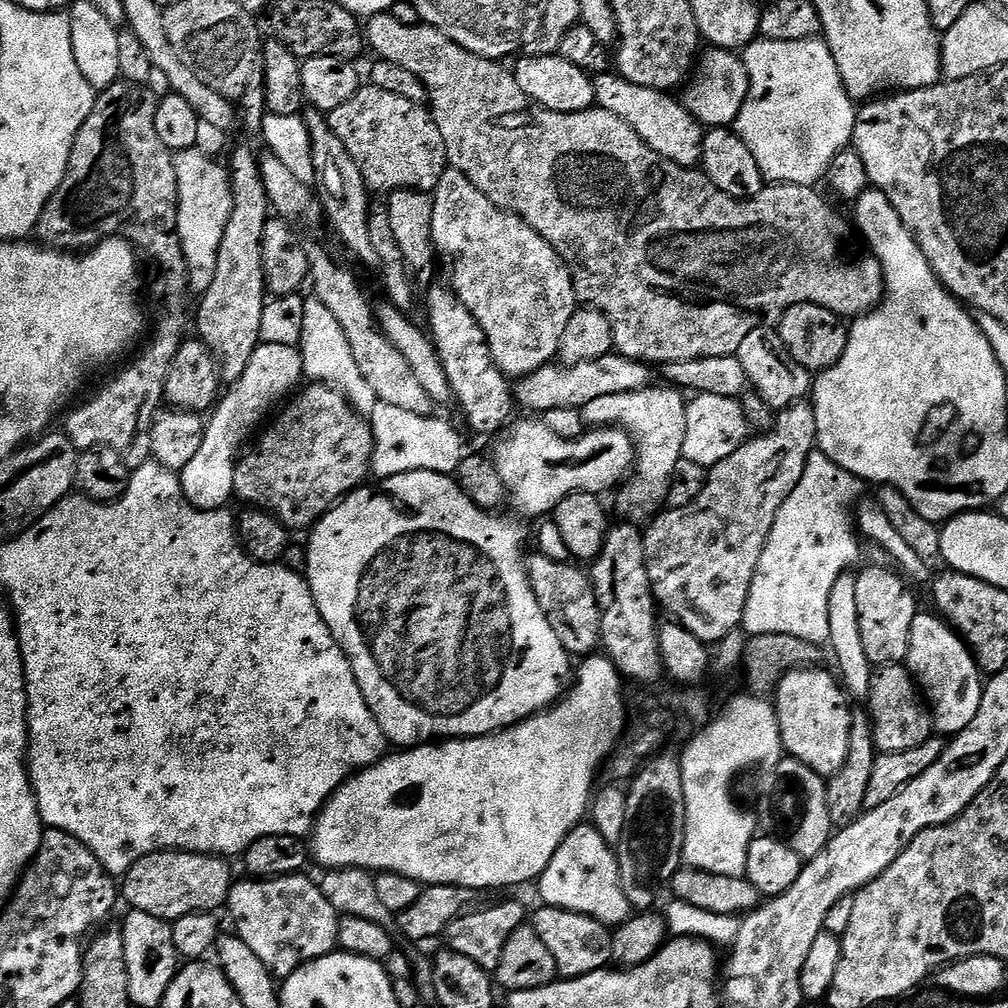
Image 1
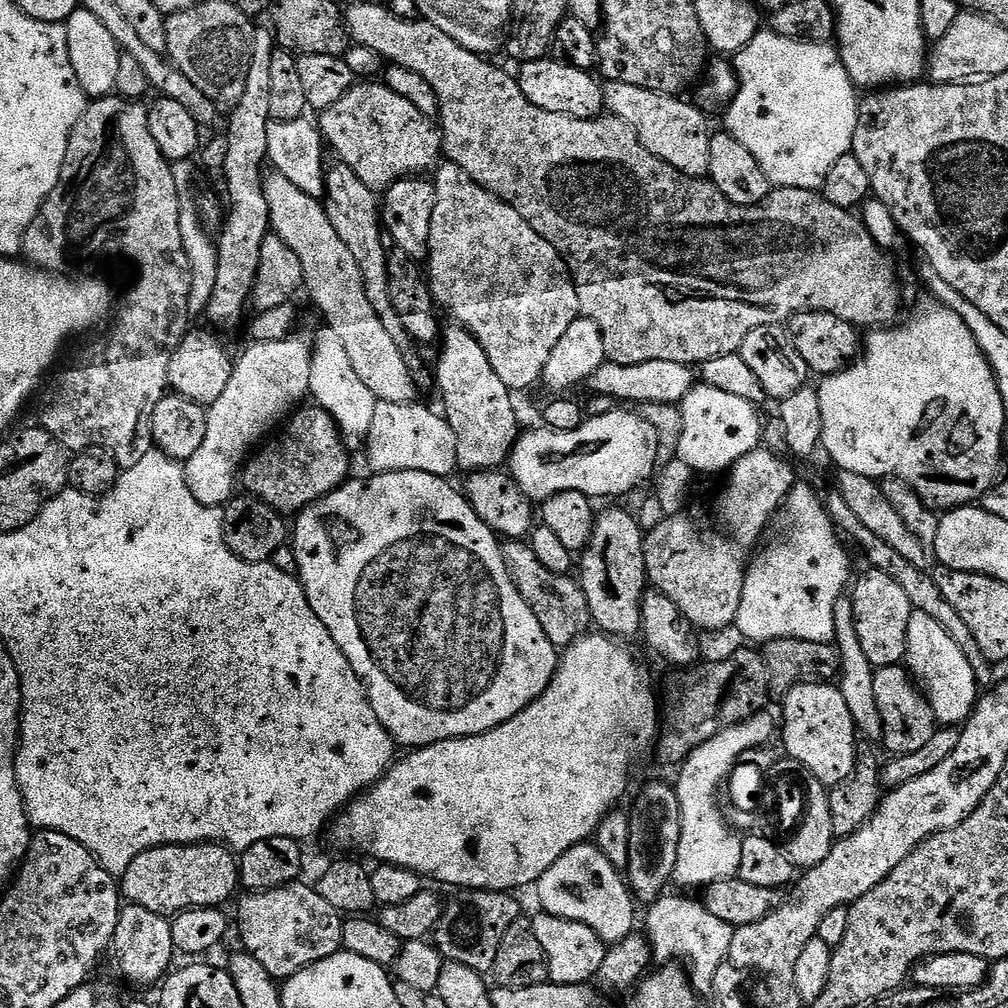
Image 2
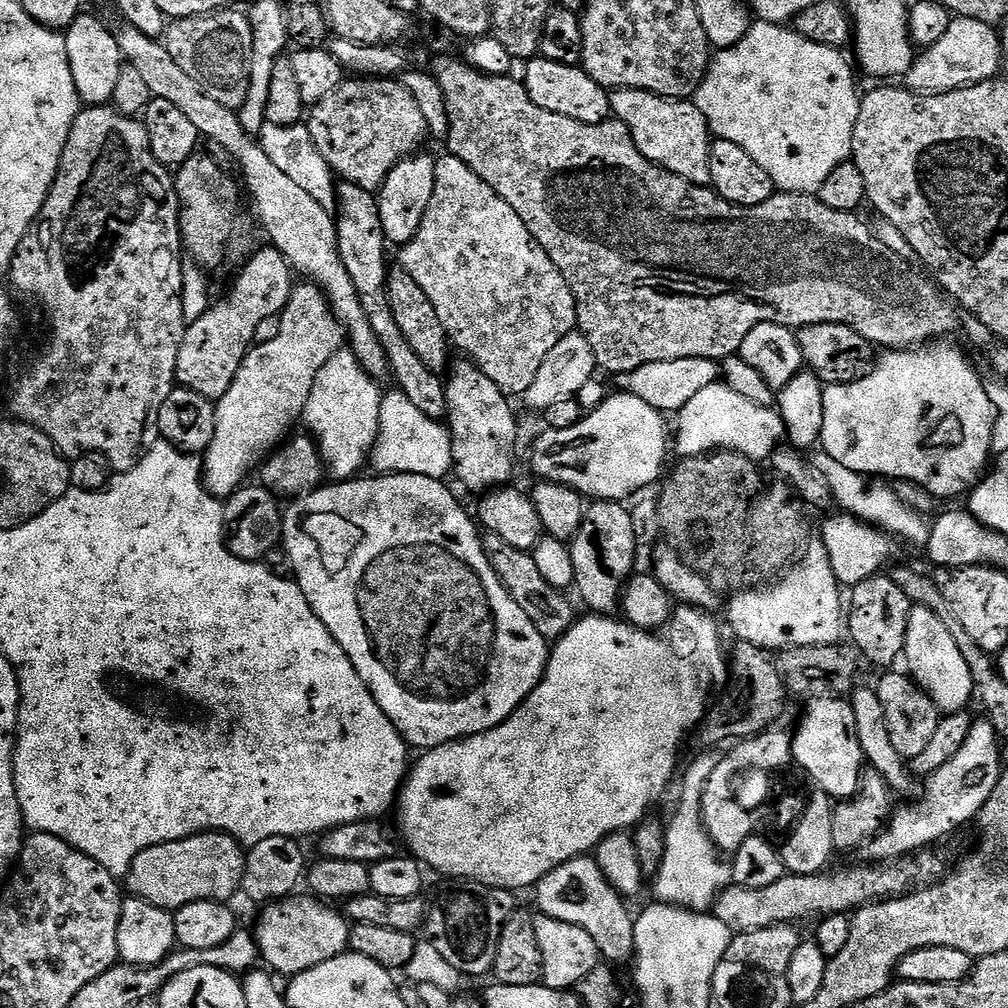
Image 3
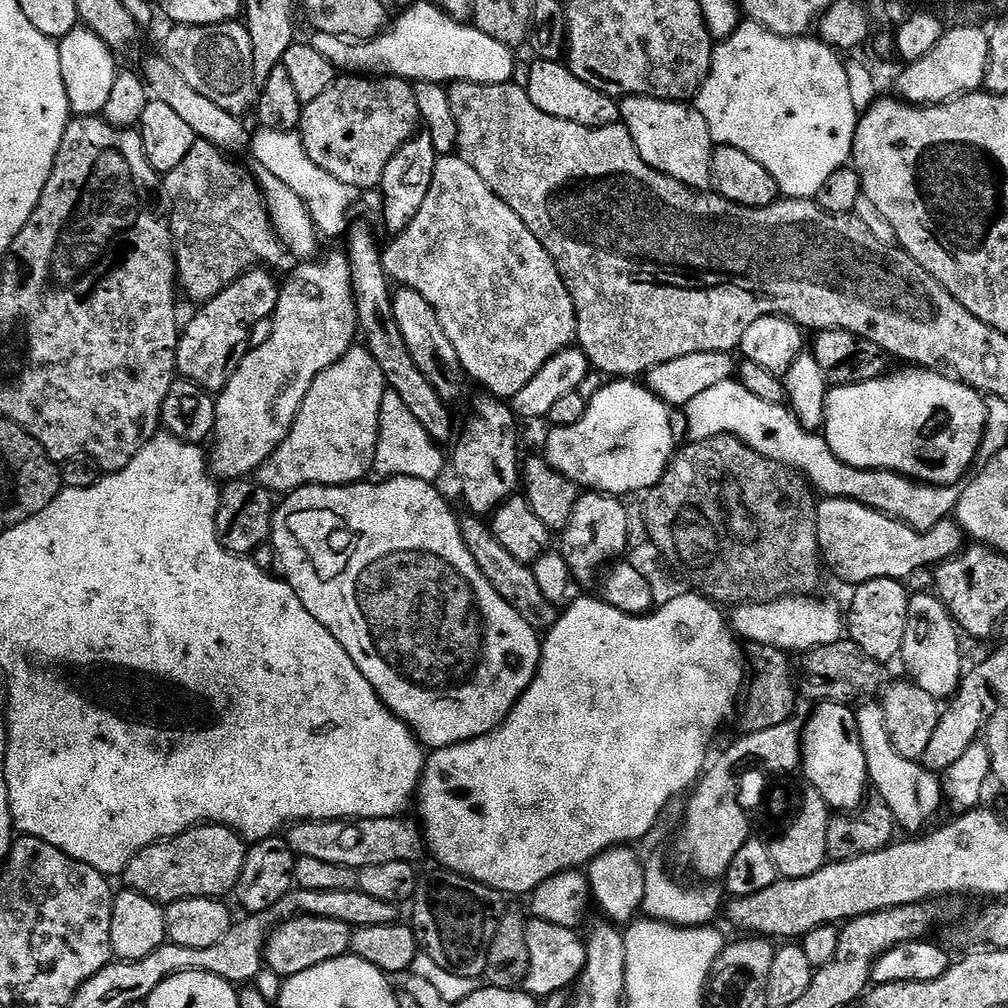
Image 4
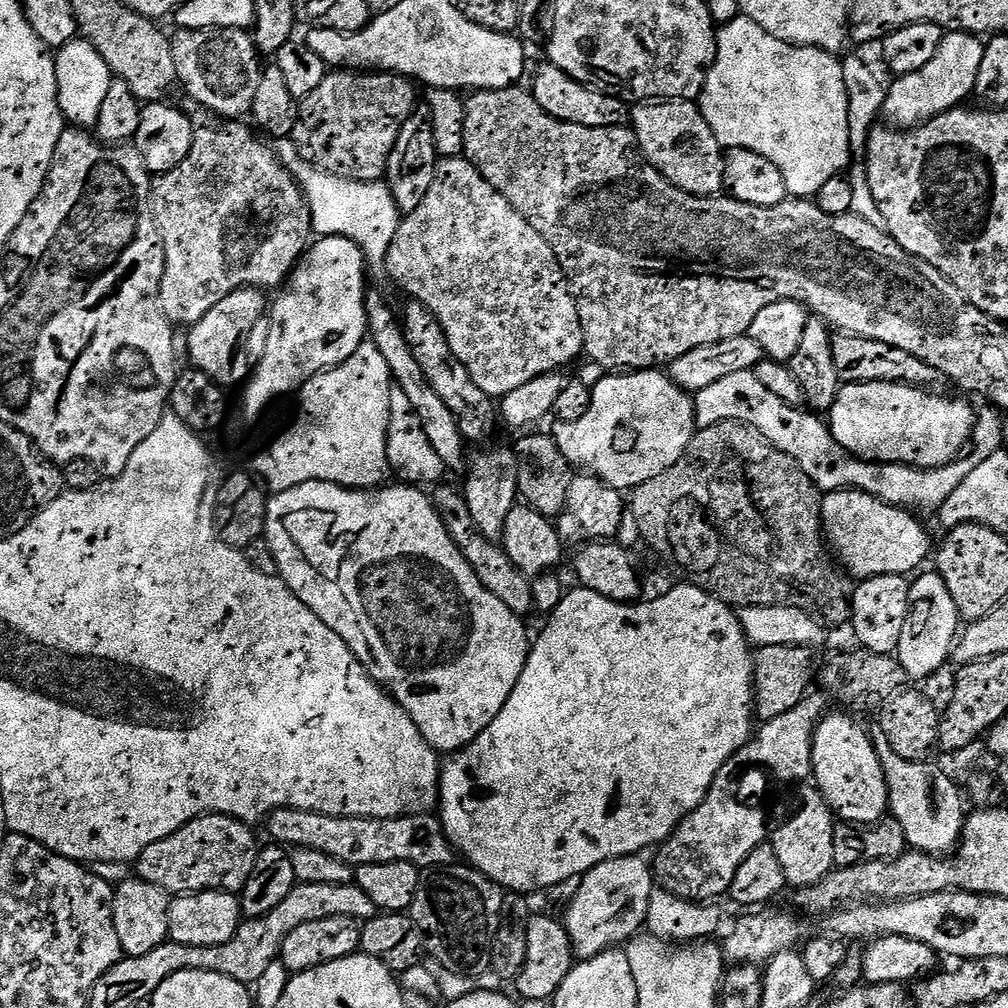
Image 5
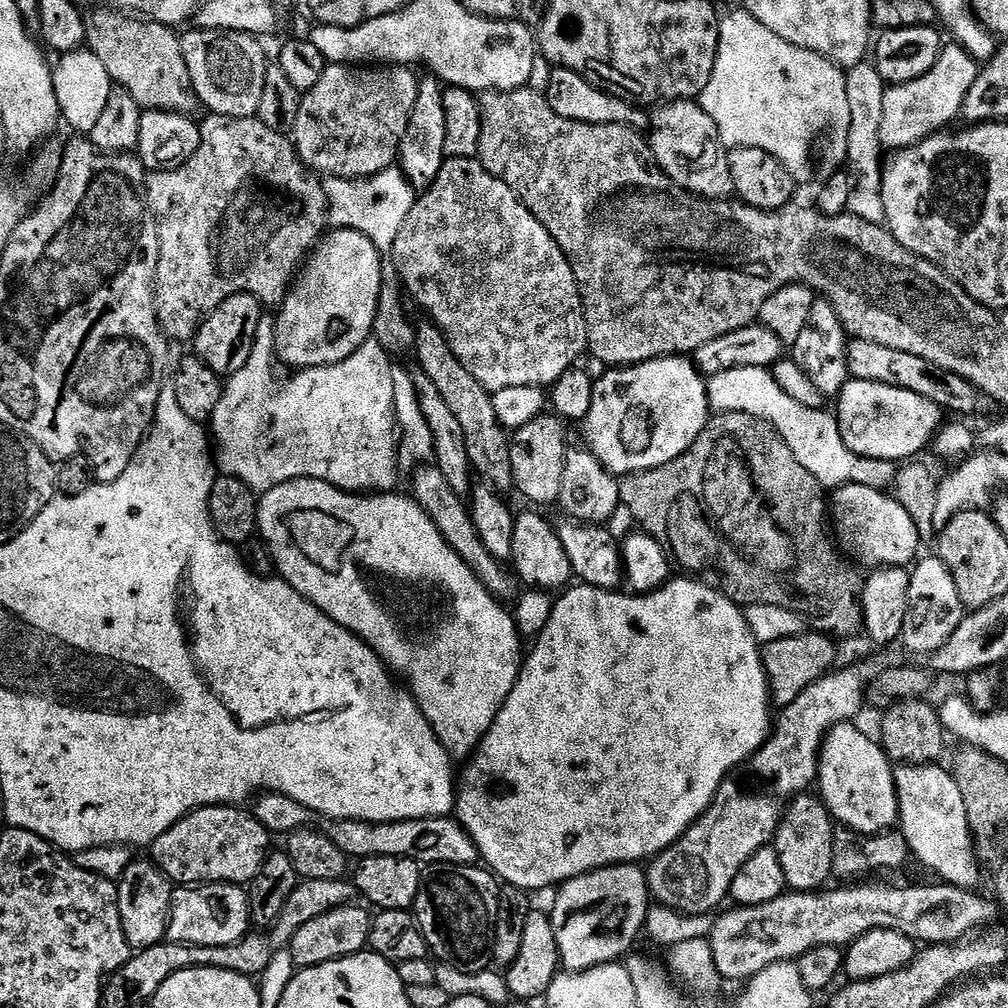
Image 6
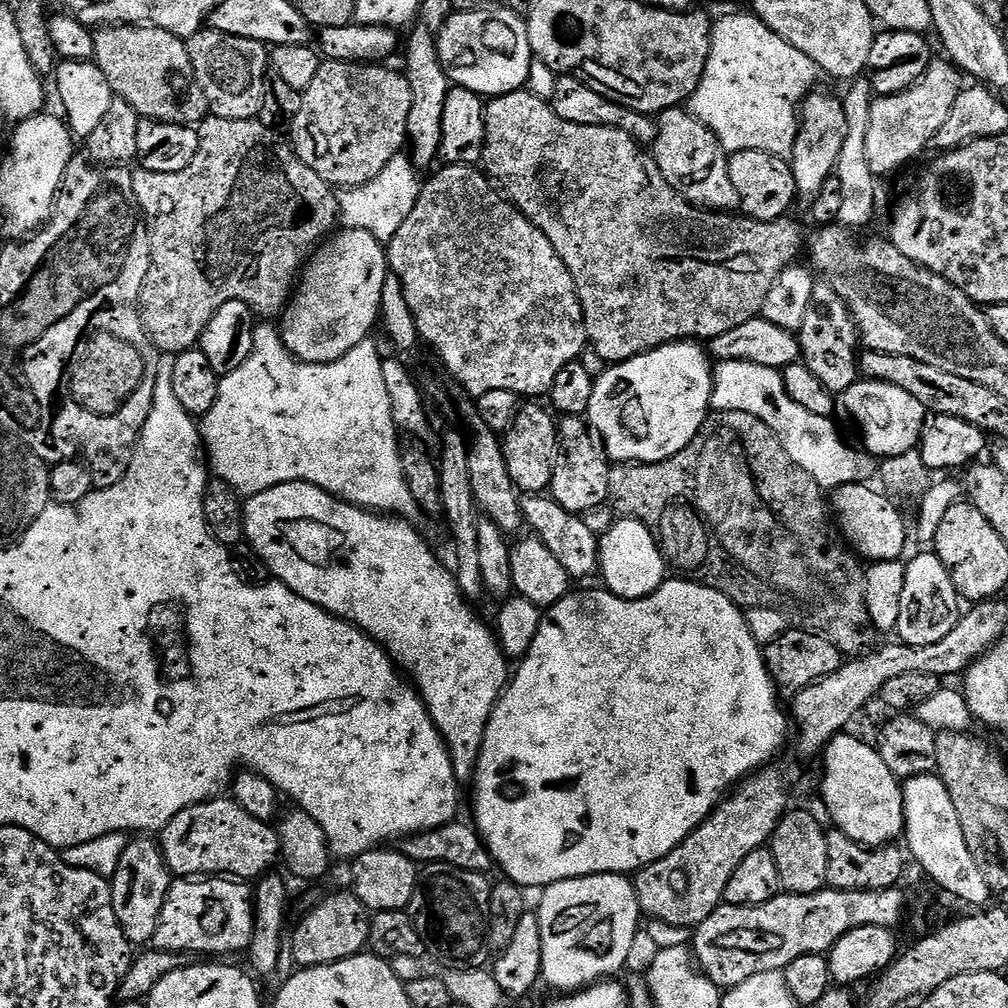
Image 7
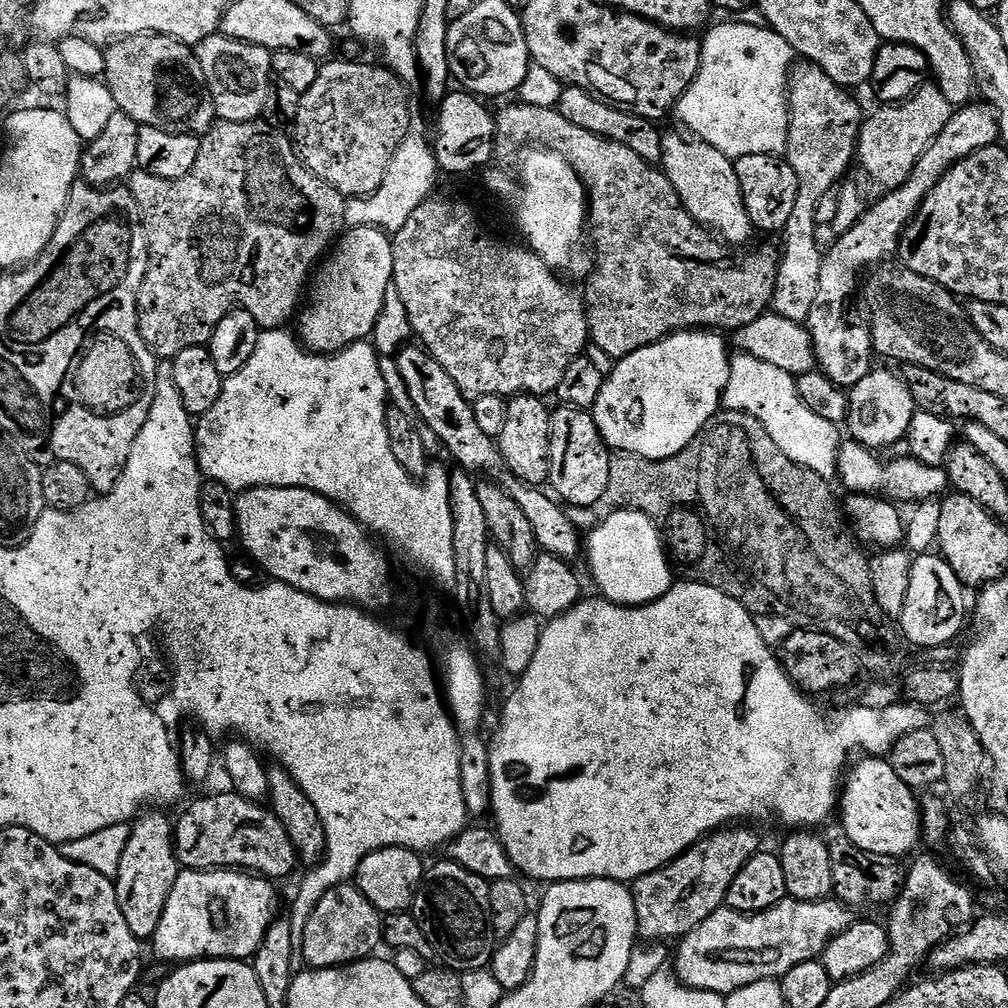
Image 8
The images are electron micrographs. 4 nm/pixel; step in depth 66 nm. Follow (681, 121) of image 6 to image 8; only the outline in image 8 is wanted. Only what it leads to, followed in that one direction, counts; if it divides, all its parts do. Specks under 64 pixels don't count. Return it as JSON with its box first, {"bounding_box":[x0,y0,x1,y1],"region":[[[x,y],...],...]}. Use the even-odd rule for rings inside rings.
{"bounding_box":[660,132,754,245],"region":[[[672,132],[661,139],[660,160],[664,175],[674,186],[684,209],[698,223],[719,236],[725,245],[746,243],[754,235],[754,229],[744,209],[735,163],[704,140],[684,136]]]}

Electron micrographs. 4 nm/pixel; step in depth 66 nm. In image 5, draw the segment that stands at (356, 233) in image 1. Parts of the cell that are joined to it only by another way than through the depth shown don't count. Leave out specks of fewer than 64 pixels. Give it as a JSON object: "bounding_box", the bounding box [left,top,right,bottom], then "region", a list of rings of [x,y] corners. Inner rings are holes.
{"bounding_box":[364,291,466,469],"region":[[[369,291],[365,295],[364,306],[368,315],[368,336],[371,343],[376,344],[378,350],[382,350],[382,358],[386,358],[386,366],[390,366],[390,374],[395,387],[400,388],[402,394],[406,394],[406,398],[410,398],[410,406],[414,406],[418,418],[424,423],[426,438],[430,438],[430,446],[434,446],[441,462],[449,469],[458,467],[464,460],[466,441],[460,435],[455,414],[449,410],[446,402],[442,402],[442,398],[438,398],[438,394],[434,394],[430,382],[426,382],[426,378],[422,374],[422,366],[418,366],[418,358],[414,358],[397,313],[395,316],[388,309],[388,304],[380,292]]]}

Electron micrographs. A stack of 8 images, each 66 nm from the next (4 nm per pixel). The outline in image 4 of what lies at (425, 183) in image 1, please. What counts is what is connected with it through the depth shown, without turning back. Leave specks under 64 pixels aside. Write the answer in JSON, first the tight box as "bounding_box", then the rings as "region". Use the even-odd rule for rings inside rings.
{"bounding_box":[298,74,420,190],"region":[[[344,74],[333,82],[330,90],[325,90],[319,98],[314,98],[314,102],[304,105],[298,133],[309,157],[327,173],[346,186],[376,190],[380,187],[386,166],[390,166],[390,158],[398,154],[407,140],[417,135],[420,123],[416,90],[409,81],[392,76],[365,78],[363,75]]]}

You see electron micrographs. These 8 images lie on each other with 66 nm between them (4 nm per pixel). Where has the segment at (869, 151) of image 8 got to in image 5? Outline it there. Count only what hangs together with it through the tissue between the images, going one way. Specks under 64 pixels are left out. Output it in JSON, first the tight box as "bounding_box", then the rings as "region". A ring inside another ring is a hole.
{"bounding_box":[883,30,986,130],"region":[[[963,30],[949,31],[938,46],[934,58],[922,66],[922,70],[914,70],[914,74],[897,76],[887,85],[887,96],[883,115],[888,116],[887,123],[900,130],[916,128],[941,116],[952,108],[961,107],[967,96],[971,97],[978,82],[978,70],[982,66],[982,58],[986,44],[981,37]]]}

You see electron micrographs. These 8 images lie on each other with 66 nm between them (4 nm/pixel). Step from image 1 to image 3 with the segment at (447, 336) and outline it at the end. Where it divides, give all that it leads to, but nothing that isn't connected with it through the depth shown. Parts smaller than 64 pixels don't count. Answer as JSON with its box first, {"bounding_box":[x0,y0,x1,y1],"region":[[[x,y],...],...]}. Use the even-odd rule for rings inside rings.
{"bounding_box":[444,358,516,494],"region":[[[460,358],[450,368],[452,377],[447,377],[444,393],[448,403],[446,427],[452,433],[452,472],[470,491],[483,494],[493,488],[509,483],[512,467],[516,464],[516,416],[512,413],[509,397],[471,360]]]}

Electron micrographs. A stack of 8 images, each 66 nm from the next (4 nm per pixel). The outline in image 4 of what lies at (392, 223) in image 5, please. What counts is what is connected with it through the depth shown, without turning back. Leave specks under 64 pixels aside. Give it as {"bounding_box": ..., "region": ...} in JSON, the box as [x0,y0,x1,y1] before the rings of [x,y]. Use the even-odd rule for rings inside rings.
{"bounding_box":[250,127,360,237],"region":[[[257,127],[250,140],[251,152],[263,171],[274,174],[280,182],[286,183],[294,194],[302,198],[316,224],[317,231],[323,237],[338,235],[341,237],[347,231],[346,216],[360,196],[359,189],[346,186],[318,166],[307,154],[305,144],[297,131],[288,132]]]}

